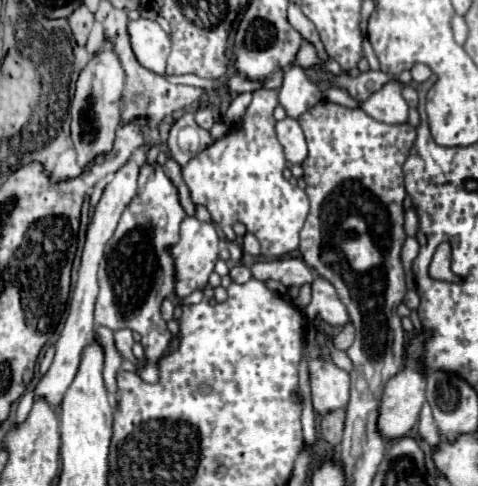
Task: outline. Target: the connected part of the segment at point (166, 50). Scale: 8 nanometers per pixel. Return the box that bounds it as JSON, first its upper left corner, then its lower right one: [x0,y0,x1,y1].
[128,18,170,74]

